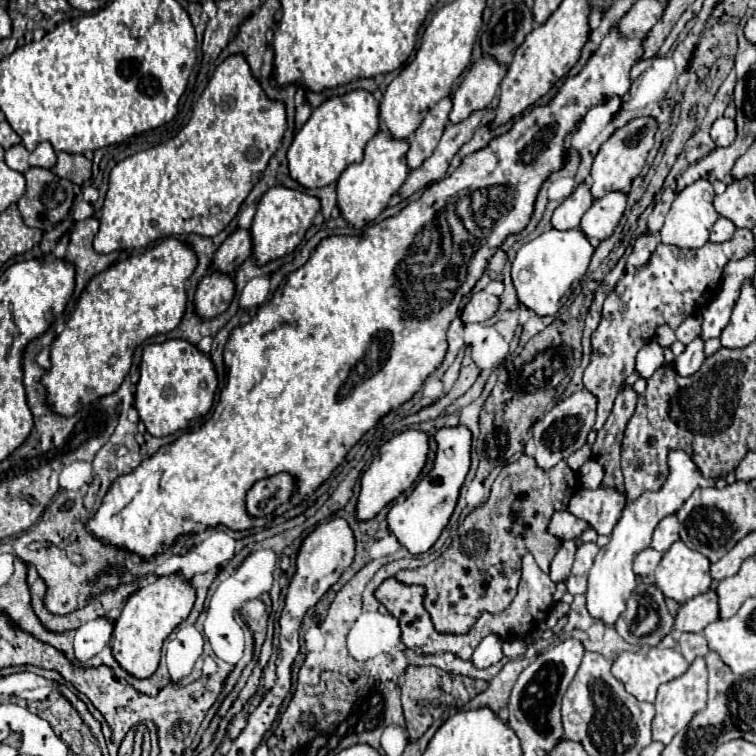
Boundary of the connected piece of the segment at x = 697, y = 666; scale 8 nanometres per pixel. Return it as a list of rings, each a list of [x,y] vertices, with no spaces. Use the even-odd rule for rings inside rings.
[[[695,658],[695,662],[689,666],[689,670],[683,676],[671,680],[669,684],[659,686],[655,700],[657,714],[653,718],[653,740],[669,744],[671,738],[691,722],[693,714],[705,708],[705,704],[707,704],[707,666],[703,658]]]

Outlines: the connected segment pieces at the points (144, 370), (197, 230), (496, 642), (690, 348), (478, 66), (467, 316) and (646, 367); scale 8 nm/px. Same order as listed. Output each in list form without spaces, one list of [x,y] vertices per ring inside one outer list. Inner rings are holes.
[[[167,340],[163,344],[149,344],[143,350],[141,364],[139,364],[139,382],[135,392],[135,410],[139,412],[141,422],[153,436],[169,436],[177,430],[189,428],[191,420],[205,416],[211,410],[213,396],[217,390],[217,374],[207,354],[197,350],[197,346],[185,340]]]
[[[243,54],[229,56],[217,66],[213,78],[193,108],[191,120],[175,138],[167,140],[167,144],[141,150],[121,160],[111,170],[105,204],[101,208],[99,232],[93,240],[95,252],[109,254],[115,250],[139,250],[161,238],[181,234],[217,236],[235,218],[239,206],[263,176],[269,158],[281,144],[285,128],[285,104],[271,102],[265,96],[259,82],[251,76]]]
[[[491,634],[487,638],[481,640],[481,644],[475,648],[473,656],[471,656],[471,662],[479,668],[479,670],[485,670],[493,664],[497,664],[499,660],[503,658],[503,652],[501,652],[501,638]]]
[[[699,336],[695,340],[691,340],[687,346],[685,346],[685,352],[681,356],[677,356],[675,360],[675,370],[681,374],[681,376],[691,376],[693,372],[699,370],[699,366],[703,364],[705,360],[705,340]]]
[[[493,58],[477,60],[469,74],[463,78],[461,86],[451,94],[453,110],[449,114],[449,122],[457,124],[477,110],[491,108],[505,72],[505,66],[499,66]]]
[[[477,292],[471,296],[469,304],[463,308],[461,312],[461,320],[463,324],[471,324],[471,322],[485,322],[489,320],[499,308],[499,298],[491,296],[487,292]]]
[[[655,340],[645,344],[637,354],[637,372],[641,378],[649,378],[657,368],[664,365],[663,347]]]

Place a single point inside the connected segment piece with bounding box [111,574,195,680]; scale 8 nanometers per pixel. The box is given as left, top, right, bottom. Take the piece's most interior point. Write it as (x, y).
(149, 616)

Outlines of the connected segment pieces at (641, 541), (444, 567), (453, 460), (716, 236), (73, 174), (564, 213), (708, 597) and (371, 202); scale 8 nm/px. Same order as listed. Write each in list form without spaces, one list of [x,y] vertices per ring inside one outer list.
[[[669,452],[669,478],[657,492],[643,492],[637,500],[629,504],[629,508],[623,510],[621,520],[617,522],[611,542],[603,546],[595,558],[595,564],[589,572],[589,584],[587,584],[587,610],[591,618],[601,620],[607,626],[615,626],[617,618],[625,612],[625,602],[629,600],[629,594],[637,586],[637,576],[633,574],[633,560],[635,556],[645,550],[651,544],[651,536],[655,526],[661,518],[677,512],[683,502],[697,490],[697,488],[714,487],[715,480],[705,479],[697,466],[691,462],[691,458],[685,452]]]
[[[523,454],[517,462],[507,464],[501,470],[491,488],[489,500],[483,506],[475,508],[463,520],[463,524],[457,528],[451,546],[437,560],[417,570],[401,570],[395,574],[395,578],[399,582],[405,582],[407,586],[425,586],[425,610],[429,610],[433,626],[439,634],[465,634],[483,612],[501,612],[509,606],[509,602],[517,594],[517,584],[521,578],[521,558],[527,552],[531,552],[539,568],[549,574],[549,564],[561,546],[561,540],[551,536],[547,530],[549,518],[555,512],[567,510],[573,492],[577,492],[577,476],[565,464],[565,460],[543,472],[535,466],[533,458]]]
[[[465,426],[441,428],[435,434],[435,440],[437,440],[437,454],[431,474],[423,478],[403,502],[395,502],[387,514],[389,530],[395,534],[399,544],[403,544],[411,554],[427,552],[437,542],[439,534],[447,526],[457,506],[459,490],[471,466],[471,432]]]
[[[719,218],[719,220],[715,222],[715,226],[711,228],[709,242],[717,242],[717,244],[721,244],[721,242],[729,240],[729,238],[733,236],[735,230],[737,230],[737,228],[733,226],[733,222],[729,222],[727,218]]]
[[[57,152],[57,164],[51,168],[51,172],[77,186],[83,186],[91,178],[91,160],[87,160],[83,154]]]
[[[581,182],[575,192],[555,210],[553,218],[551,218],[551,224],[557,228],[557,230],[569,230],[569,228],[577,228],[583,214],[591,208],[593,204],[593,196],[591,196],[591,190],[585,182]]]
[[[709,590],[707,594],[695,596],[687,600],[675,618],[675,632],[703,632],[707,624],[715,622],[719,618],[719,606],[717,606],[717,594],[715,590]]]
[[[379,130],[365,146],[365,158],[359,164],[351,164],[337,180],[337,208],[343,220],[361,230],[365,224],[373,222],[389,204],[389,198],[399,192],[405,182],[409,168],[405,164],[405,154],[409,150],[409,142],[391,138],[389,132]]]

